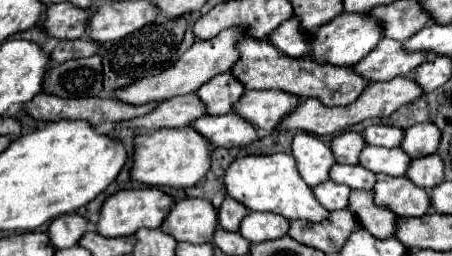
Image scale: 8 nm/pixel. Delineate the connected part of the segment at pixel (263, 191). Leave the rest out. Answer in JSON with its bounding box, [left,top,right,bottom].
[225,154,329,224]

